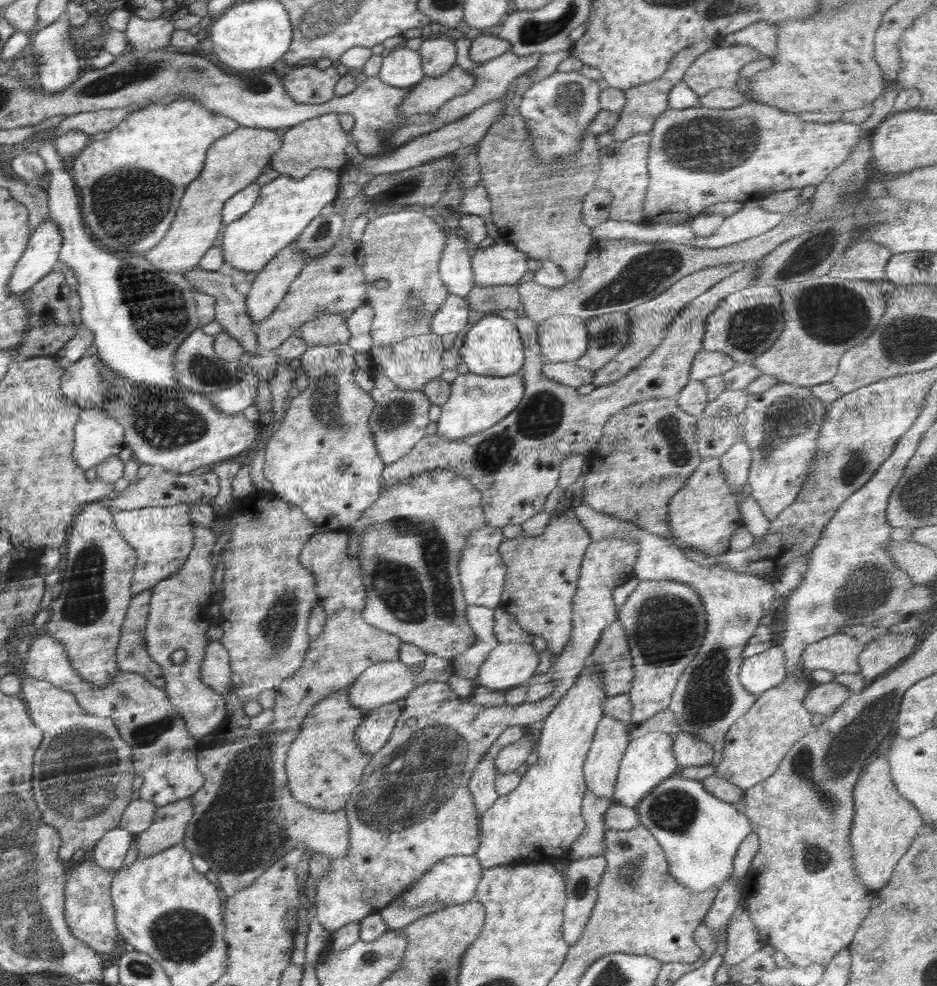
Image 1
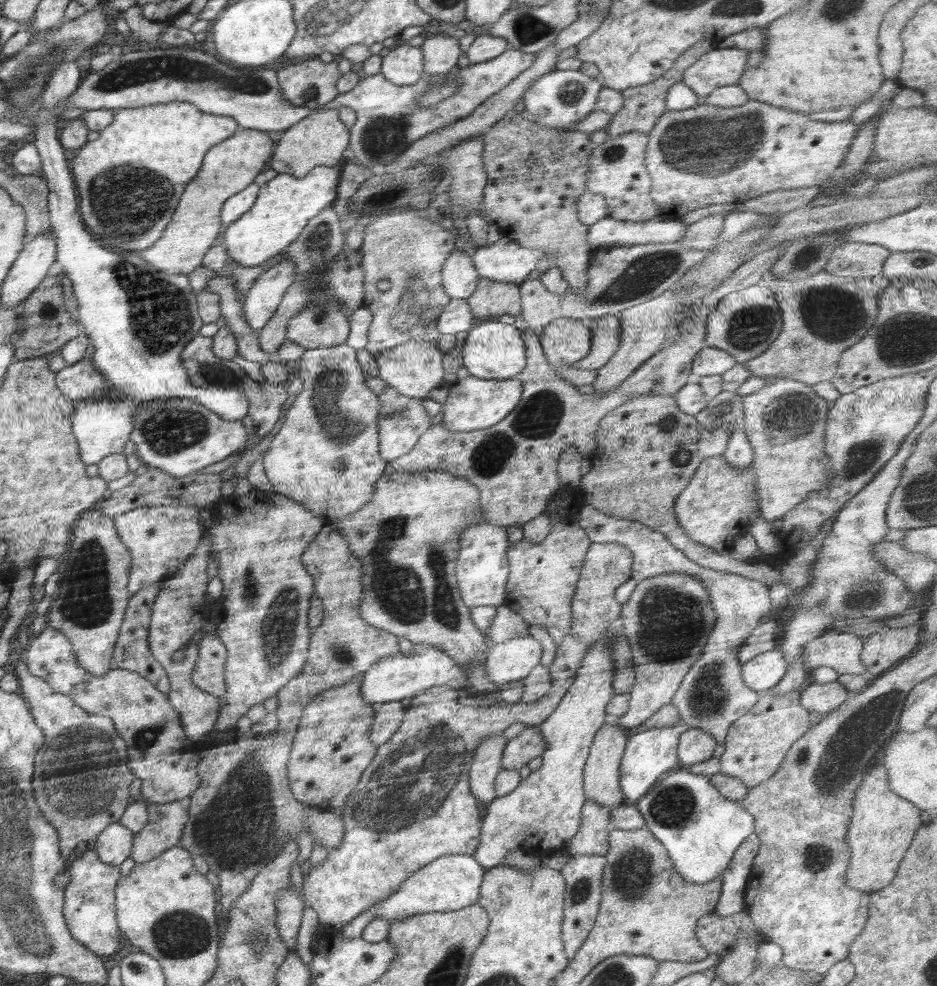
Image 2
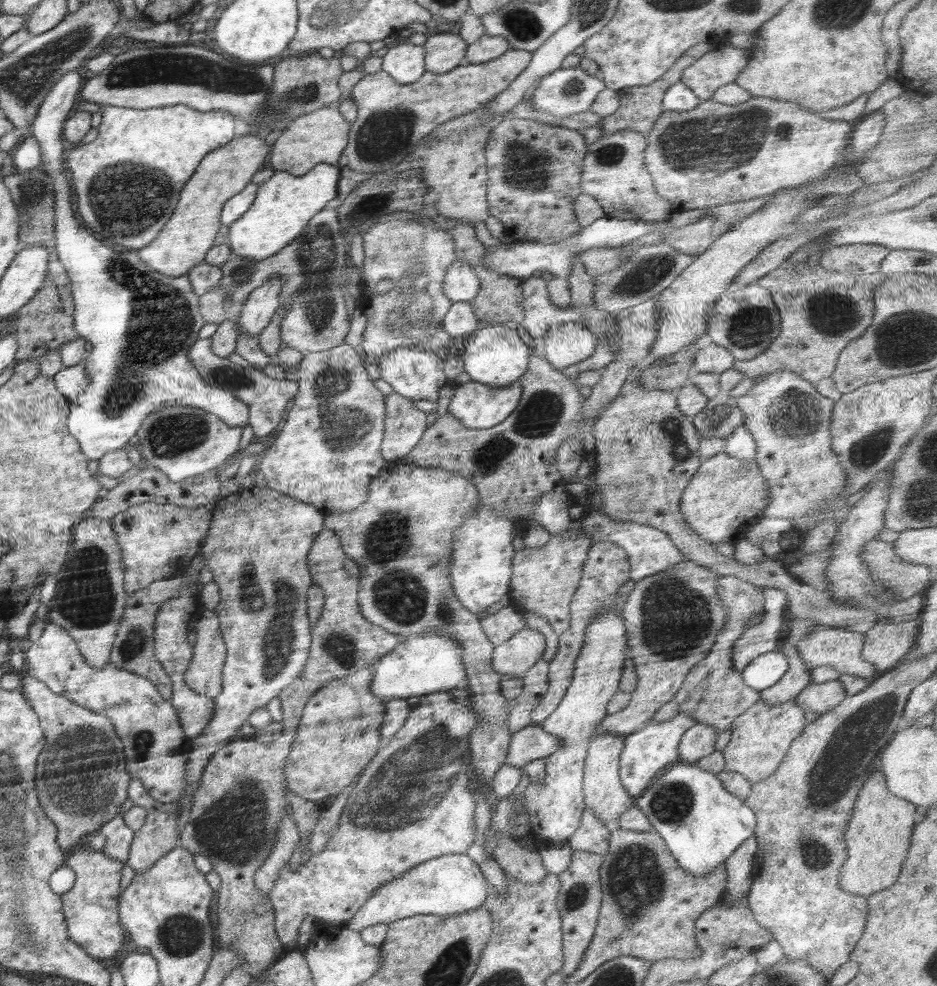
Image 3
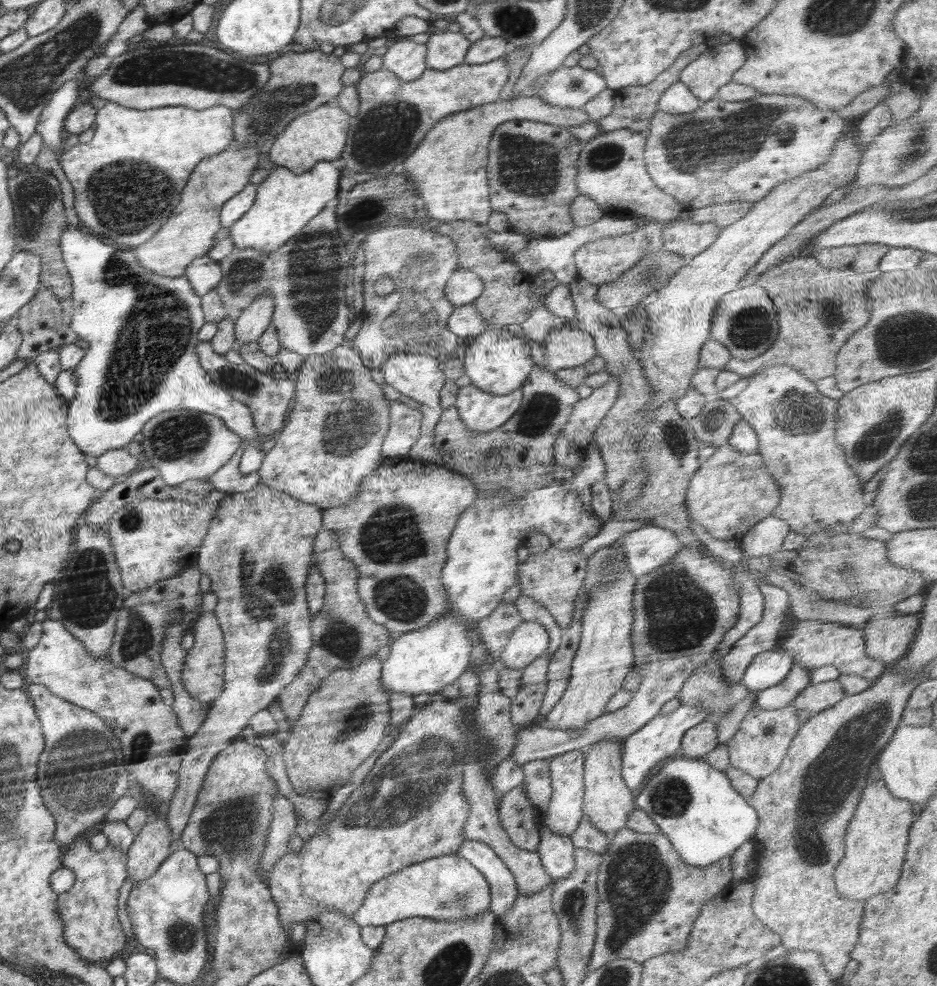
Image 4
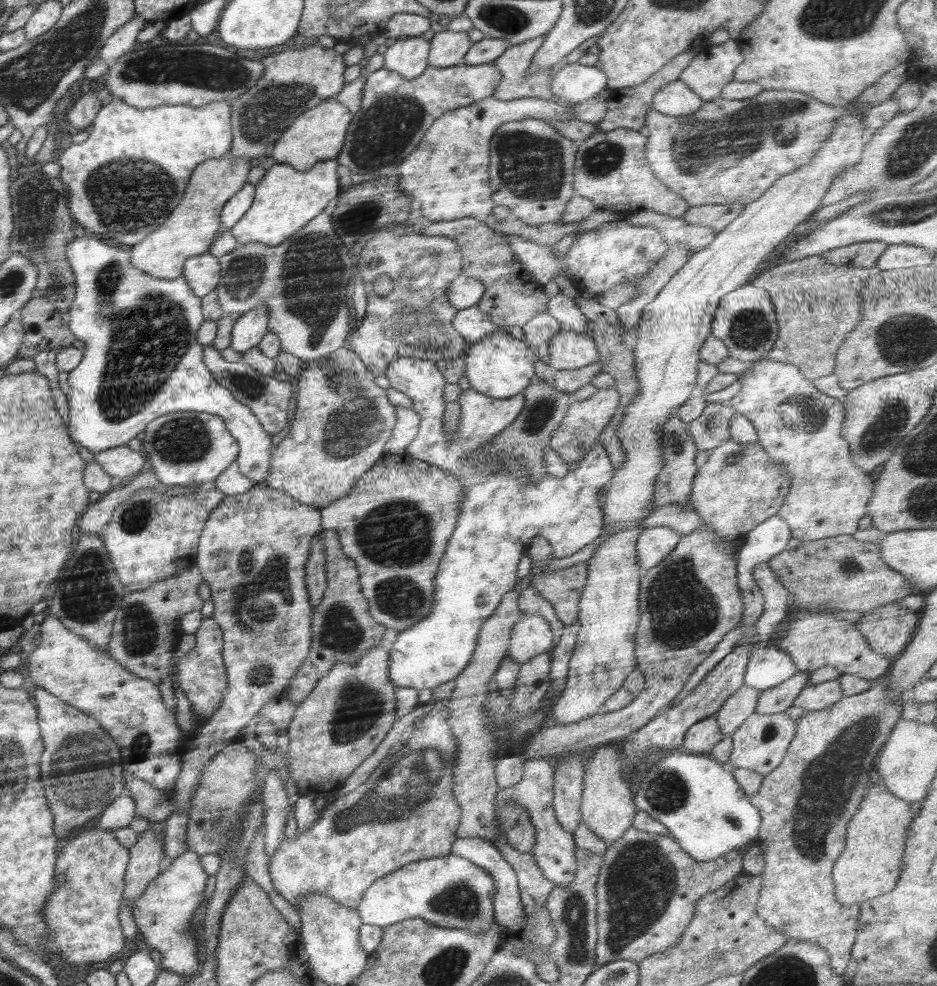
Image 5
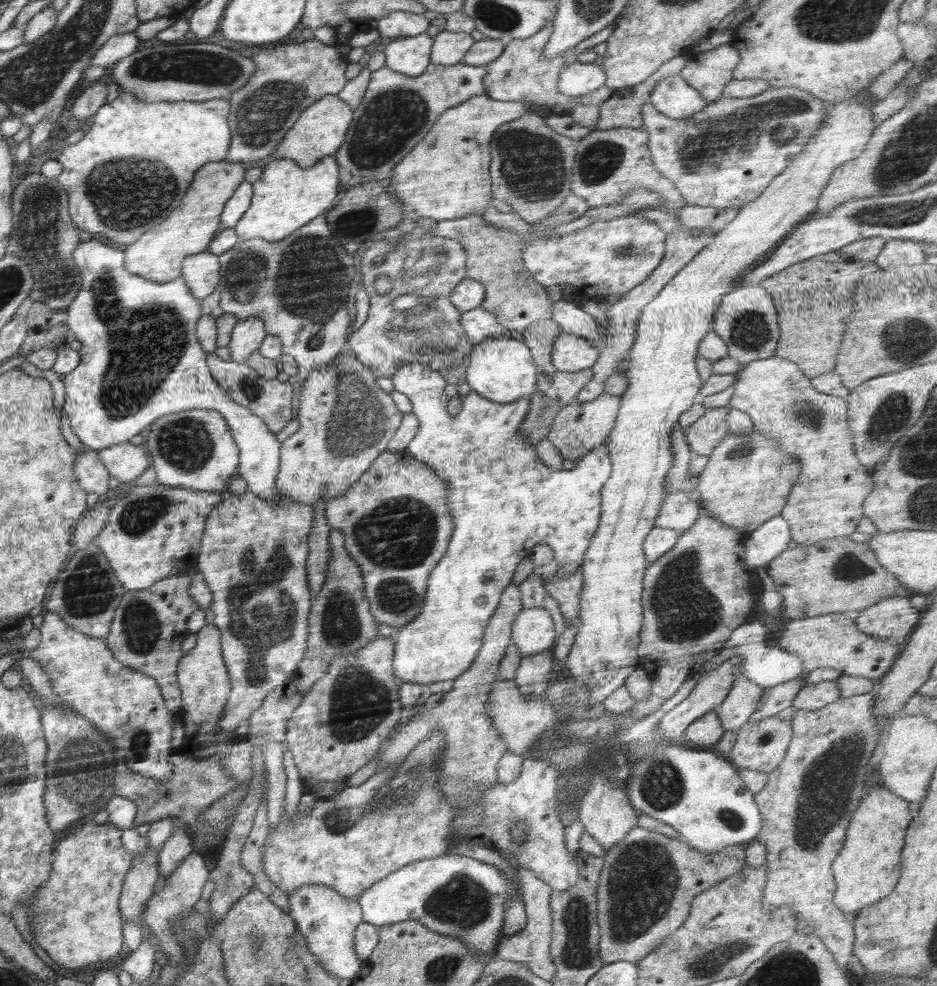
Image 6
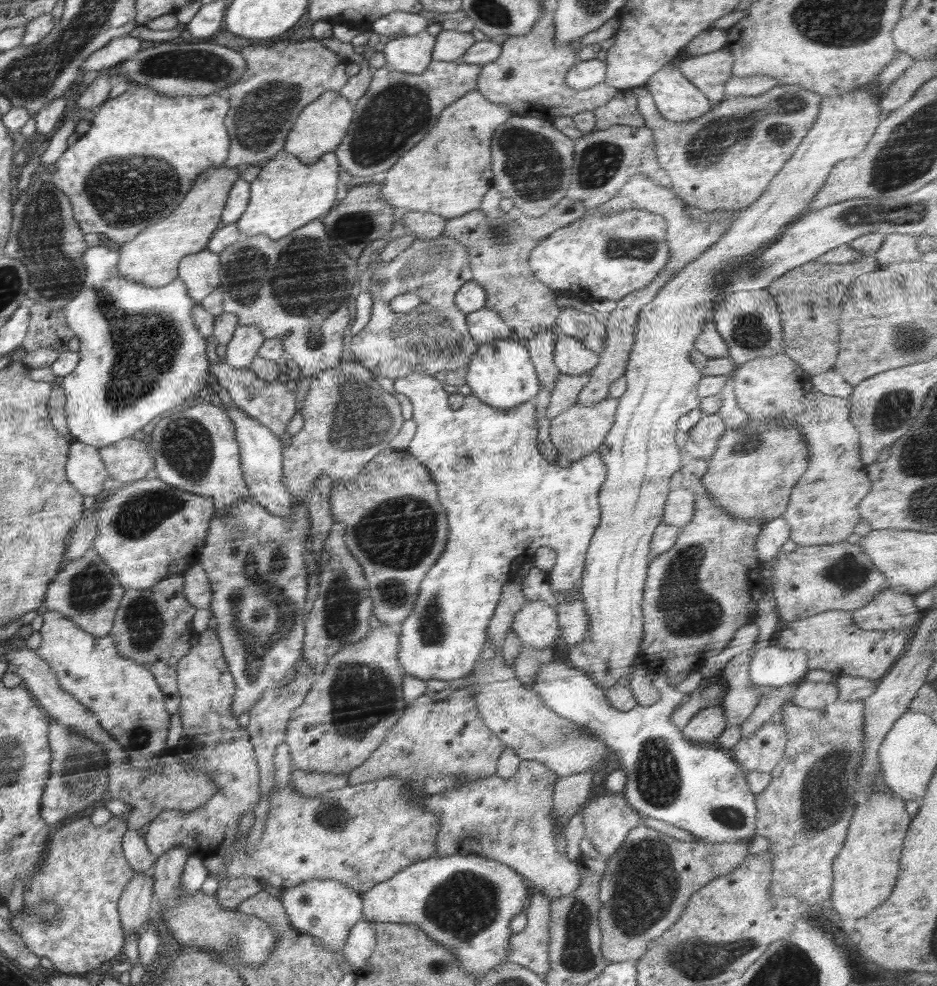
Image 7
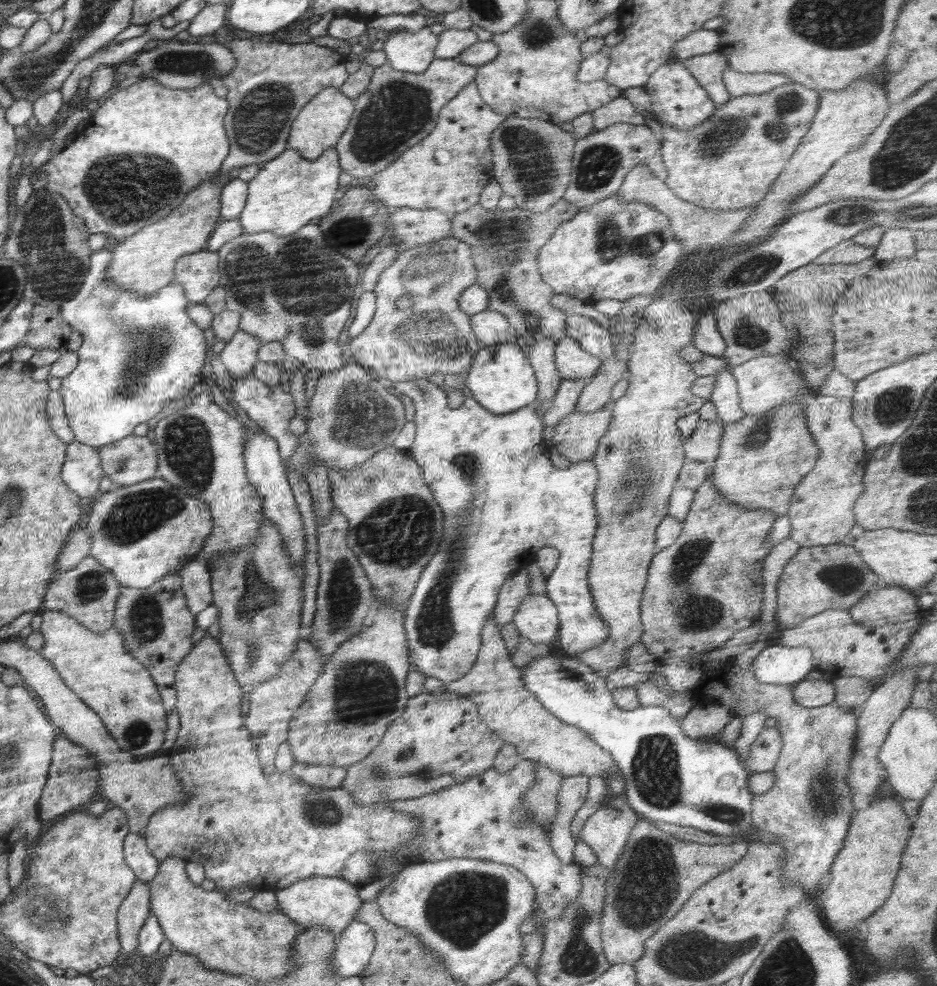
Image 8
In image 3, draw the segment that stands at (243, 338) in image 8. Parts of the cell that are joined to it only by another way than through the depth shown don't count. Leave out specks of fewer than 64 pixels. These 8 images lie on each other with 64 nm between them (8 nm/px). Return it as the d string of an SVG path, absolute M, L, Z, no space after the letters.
M272 275L266 282L250 292L243 302L238 332L259 335L270 324L280 306L283 282L280 275Z

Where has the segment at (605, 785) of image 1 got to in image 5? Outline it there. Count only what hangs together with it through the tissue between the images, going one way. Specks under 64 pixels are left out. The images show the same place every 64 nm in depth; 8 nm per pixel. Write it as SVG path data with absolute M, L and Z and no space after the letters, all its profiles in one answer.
M603 743L588 750L585 757L581 820L592 834L596 834L596 837L600 837L607 844L613 843L628 828L632 828L634 815L638 811L633 801L634 790L621 773L624 766L612 743Z

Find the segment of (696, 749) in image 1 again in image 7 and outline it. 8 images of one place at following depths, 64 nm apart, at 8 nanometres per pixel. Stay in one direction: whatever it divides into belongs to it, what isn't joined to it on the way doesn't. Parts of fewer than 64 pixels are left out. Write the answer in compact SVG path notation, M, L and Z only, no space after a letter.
M723 705L706 706L691 717L681 735L695 744L712 744L727 726Z

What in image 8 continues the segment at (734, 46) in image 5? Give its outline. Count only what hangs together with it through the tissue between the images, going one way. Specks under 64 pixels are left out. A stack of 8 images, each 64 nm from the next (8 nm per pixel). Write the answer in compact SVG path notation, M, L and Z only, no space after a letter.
M716 50L713 53L685 59L684 63L686 69L690 71L690 75L698 82L698 85L710 95L710 100L714 102L716 109L732 100L722 80L722 73L724 73L724 68L728 63L726 56Z

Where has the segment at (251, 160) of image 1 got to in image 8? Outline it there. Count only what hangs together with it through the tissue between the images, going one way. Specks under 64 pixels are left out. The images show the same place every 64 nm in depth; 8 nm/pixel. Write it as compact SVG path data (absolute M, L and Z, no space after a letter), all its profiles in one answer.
M221 174L200 182L184 198L181 204L164 220L140 229L128 242L119 242L114 248L114 258L106 276L133 293L152 294L173 282L173 268L176 261L185 254L202 250L207 245L220 216L220 195L230 181L230 175L221 179Z

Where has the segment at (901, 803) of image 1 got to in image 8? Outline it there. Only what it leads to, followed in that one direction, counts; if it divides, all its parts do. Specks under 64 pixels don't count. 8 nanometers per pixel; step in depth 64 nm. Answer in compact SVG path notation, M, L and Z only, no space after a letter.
M874 798L866 809L854 811L850 832L844 848L838 852L831 866L832 880L822 890L820 912L826 912L824 923L838 932L850 930L850 926L874 914L890 896L894 878L900 870L902 850L908 844L913 823L899 801Z

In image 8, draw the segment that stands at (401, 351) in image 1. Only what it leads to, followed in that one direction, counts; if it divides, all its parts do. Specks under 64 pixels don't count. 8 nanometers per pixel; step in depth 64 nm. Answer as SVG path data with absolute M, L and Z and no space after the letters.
M427 378L395 382L393 383L392 391L397 394L409 396L414 403L415 416L413 421L417 426L417 431L413 443L408 449L421 468L423 481L434 492L436 502L444 510L444 534L442 534L438 552L434 554L434 560L430 560L430 563L422 571L422 575L420 575L420 579L416 583L414 595L410 597L404 618L409 656L413 658L411 664L417 668L418 672L425 674L427 677L437 678L445 684L450 684L462 678L476 662L477 654L481 647L482 629L486 625L488 615L495 609L498 595L500 595L500 590L504 582L519 571L525 570L528 556L534 556L534 553L538 552L538 550L548 546L554 547L560 554L555 572L552 578L548 580L547 589L549 593L547 596L557 606L560 627L556 638L560 641L562 650L565 650L569 655L575 656L576 653L584 652L585 650L601 645L605 641L605 638L609 637L610 629L604 625L604 621L600 619L600 615L598 615L598 611L595 609L592 591L590 591L590 581L588 581L591 564L590 558L592 558L592 543L594 542L593 538L595 537L598 526L594 493L598 484L599 474L593 458L584 462L571 463L567 469L554 467L548 456L542 452L542 448L538 447L543 440L543 422L535 411L534 402L515 410L513 413L494 414L484 409L474 397L471 397L466 398L458 408L451 409L447 403L447 392L442 391L438 385L428 381Z

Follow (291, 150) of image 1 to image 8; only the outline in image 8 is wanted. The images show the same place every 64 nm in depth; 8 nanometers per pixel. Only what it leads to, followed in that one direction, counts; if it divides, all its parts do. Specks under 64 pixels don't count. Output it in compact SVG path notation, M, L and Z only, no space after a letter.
M326 88L316 94L310 102L302 108L291 126L287 149L298 151L302 158L313 161L330 148L336 148L341 137L345 137L355 110L355 100L346 97L340 89Z

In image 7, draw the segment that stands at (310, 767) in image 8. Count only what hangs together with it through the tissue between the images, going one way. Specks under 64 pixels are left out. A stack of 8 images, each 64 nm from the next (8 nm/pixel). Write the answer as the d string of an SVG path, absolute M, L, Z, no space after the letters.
M294 769L291 773L293 786L299 794L305 796L318 796L331 790L346 787L349 777L346 774L334 774L333 772L315 772L315 770Z

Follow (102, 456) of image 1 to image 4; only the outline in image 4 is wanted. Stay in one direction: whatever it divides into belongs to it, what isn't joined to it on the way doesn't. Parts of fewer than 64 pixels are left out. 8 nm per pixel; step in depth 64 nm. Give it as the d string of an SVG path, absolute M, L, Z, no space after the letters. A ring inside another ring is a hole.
M74 78L58 90L38 124L36 134L42 137L43 145L50 147L57 155L58 146L62 144L60 132L62 124L65 124L64 118L69 117L68 112L72 111L76 100L78 100L78 79ZM68 225L60 235L62 260L71 276L72 306L70 328L78 339L89 344L85 356L75 366L78 379L77 393L68 402L69 431L83 451L90 456L122 449L142 430L146 421L157 414L174 410L174 408L207 412L222 418L226 428L234 431L242 440L243 453L238 469L242 474L260 470L264 453L259 445L265 439L256 432L250 409L238 400L234 400L228 390L217 386L208 378L198 362L196 345L199 343L198 333L205 323L201 309L201 297L192 288L187 276L170 278L152 273L141 263L133 250L116 252L108 244L100 244L90 232Z

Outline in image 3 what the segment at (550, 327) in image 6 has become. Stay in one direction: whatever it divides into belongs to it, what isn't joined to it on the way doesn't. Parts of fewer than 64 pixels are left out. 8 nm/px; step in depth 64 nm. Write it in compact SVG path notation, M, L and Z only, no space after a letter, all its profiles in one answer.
M530 276L522 282L521 287L525 298L523 302L525 315L520 323L538 342L549 326L561 322L576 323L583 317L581 310L573 307L571 302L567 307L555 307L555 304L551 303L546 282L541 276Z

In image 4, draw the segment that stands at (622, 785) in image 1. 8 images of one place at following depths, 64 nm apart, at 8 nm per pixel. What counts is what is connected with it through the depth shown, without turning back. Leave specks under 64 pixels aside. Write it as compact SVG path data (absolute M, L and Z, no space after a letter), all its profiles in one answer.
M682 704L670 714L656 715L640 730L623 739L621 777L624 779L626 786L634 793L637 793L653 768L656 768L662 760L678 755L683 734L686 734L690 727L704 721L707 716L707 712L700 711L697 706Z

